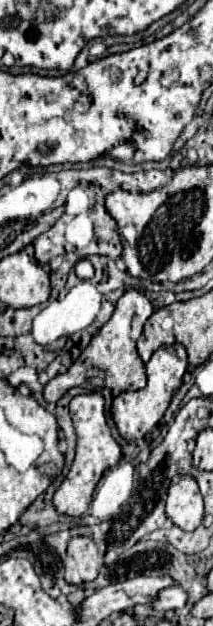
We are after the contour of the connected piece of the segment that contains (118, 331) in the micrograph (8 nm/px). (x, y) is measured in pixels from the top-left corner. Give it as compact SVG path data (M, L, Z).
M128 289L116 303L116 309L110 321L92 337L90 345L82 351L82 355L74 361L74 365L66 373L56 375L44 387L44 399L48 403L54 403L72 387L84 387L88 391L98 391L102 387L108 387L114 393L142 389L146 385L146 369L136 351L136 341L140 339L142 327L152 313L154 313L154 307L146 299L146 295L142 291Z

